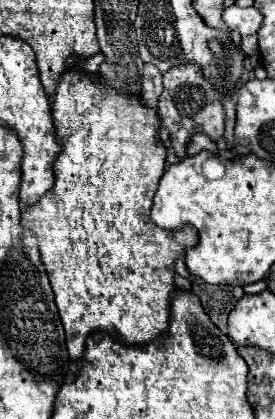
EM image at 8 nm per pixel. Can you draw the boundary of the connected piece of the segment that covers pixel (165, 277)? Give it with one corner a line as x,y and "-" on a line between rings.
72,68
60,78
52,100
52,116
62,146
54,160
56,182
36,206
22,212
22,228
38,238
40,258
66,330
70,358
82,358
86,338
92,332
106,332
116,342
130,346
154,342
168,334
170,300
176,290
174,262
184,256
186,248
198,244
196,228
168,232
150,220
152,198
166,166
166,148
158,138
158,112
148,112
140,100
124,100
108,88
96,88
96,74

